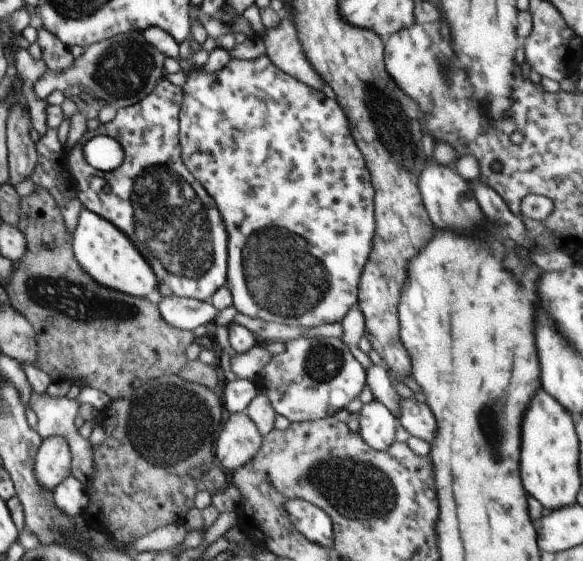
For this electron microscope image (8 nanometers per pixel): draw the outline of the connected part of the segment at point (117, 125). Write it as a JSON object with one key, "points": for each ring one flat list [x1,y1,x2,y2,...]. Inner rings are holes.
{"points":[[166,79,158,81,154,91,130,107,117,109,114,119,100,124,94,131,86,130,84,137,65,153,66,167,75,182,83,207,102,216,130,235,142,251,146,251,146,259,154,263,154,271,158,271,158,279,162,279,162,297,178,296,194,298,208,302,219,287,227,285,228,279,228,231,222,221,220,211,208,191,186,169,181,157,179,141,179,114,183,104,183,89],[103,135,119,141,124,149,124,161,116,171,97,170,84,159,84,143]]}

